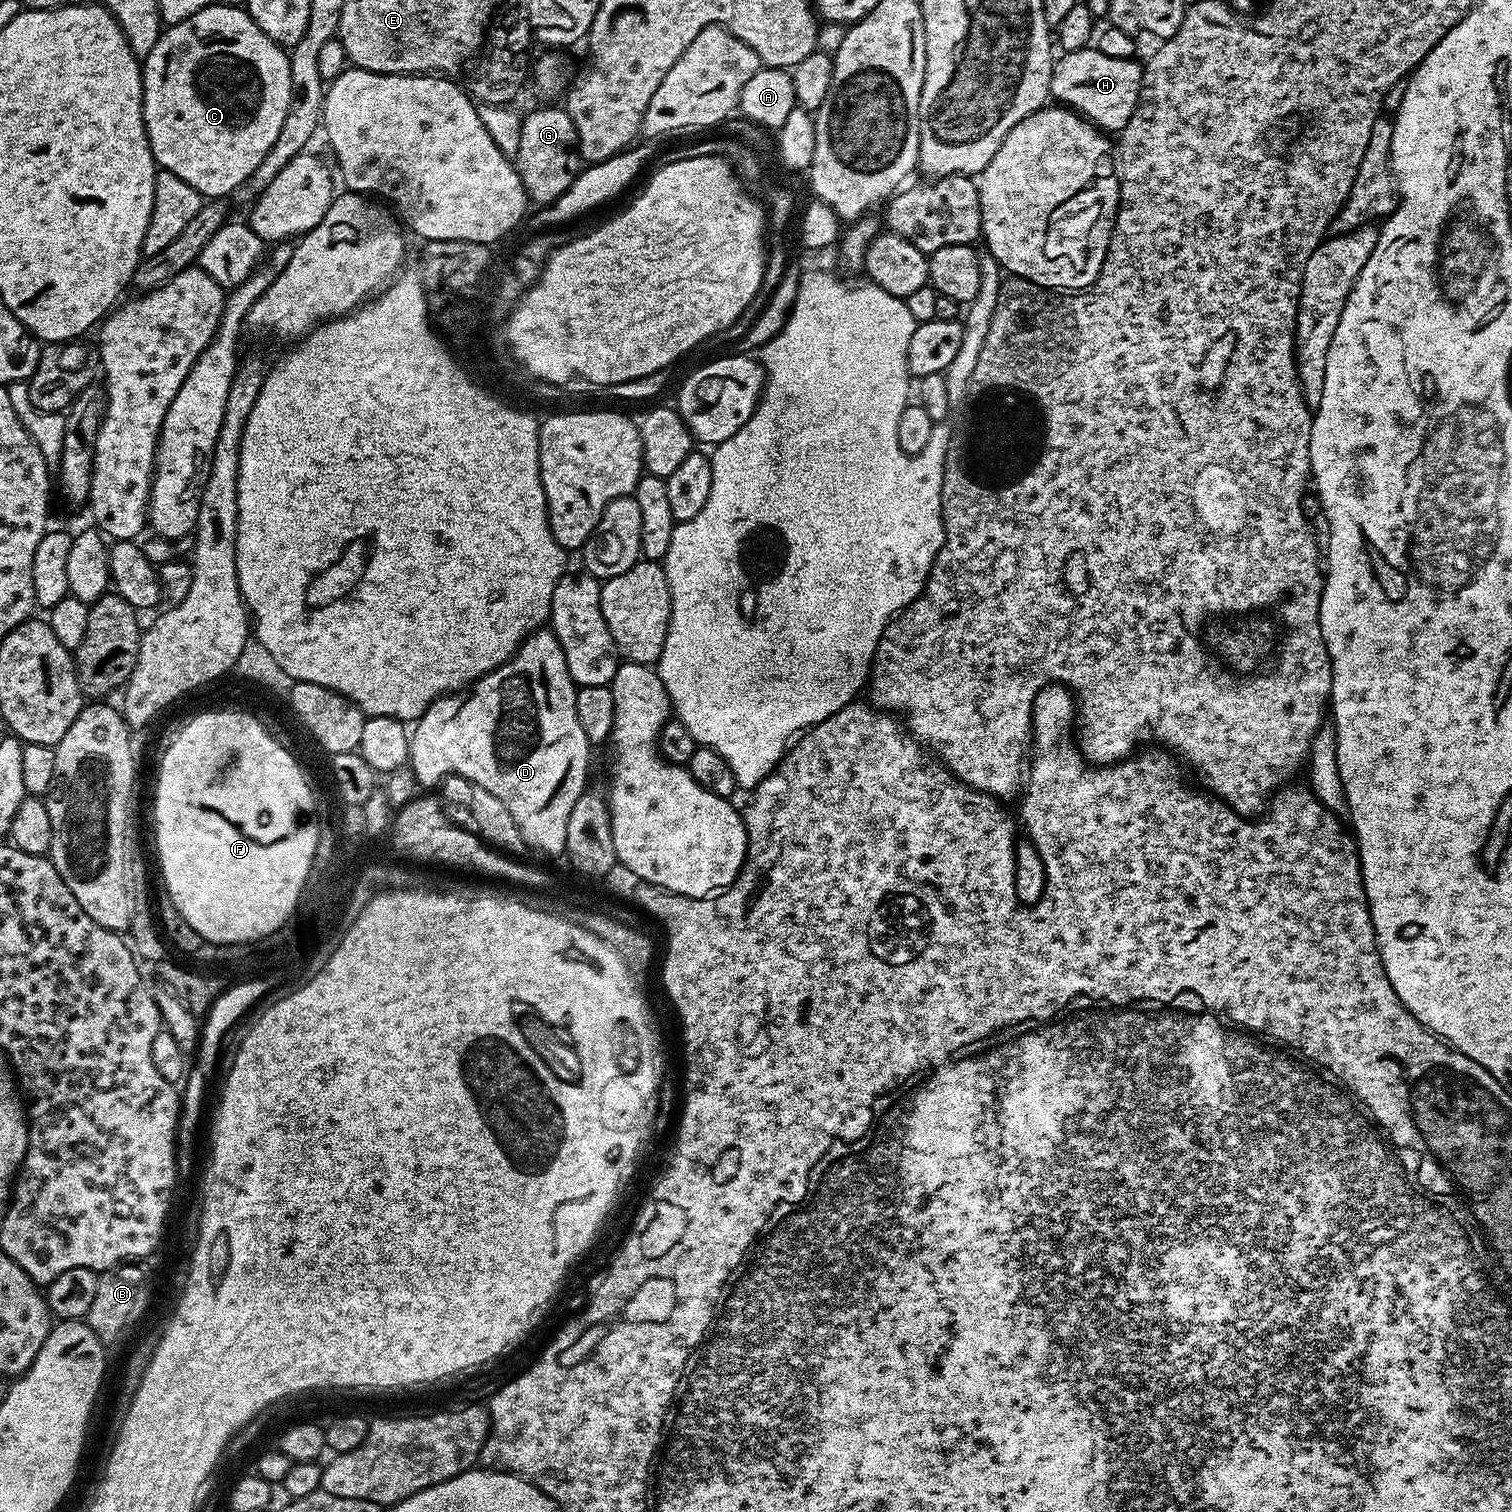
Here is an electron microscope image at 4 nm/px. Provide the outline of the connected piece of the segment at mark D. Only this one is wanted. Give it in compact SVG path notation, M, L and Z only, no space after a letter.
M550 630L532 632L506 663L471 685L472 693L465 700L460 694L442 696L415 721L410 732L408 759L418 784L426 786L447 776L461 776L469 780L470 785L485 788L506 804L529 849L537 848L548 856L559 852L561 855L566 849L566 822L570 822L570 810L574 810L574 802L578 802L590 784L590 745L578 722L576 690L558 638Z

